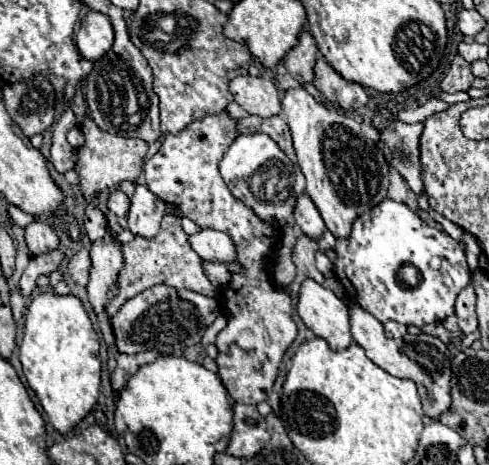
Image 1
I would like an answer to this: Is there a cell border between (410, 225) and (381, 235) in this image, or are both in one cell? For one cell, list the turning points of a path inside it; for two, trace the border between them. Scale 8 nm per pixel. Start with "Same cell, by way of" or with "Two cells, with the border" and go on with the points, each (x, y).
Same cell, by way of (395, 239)

